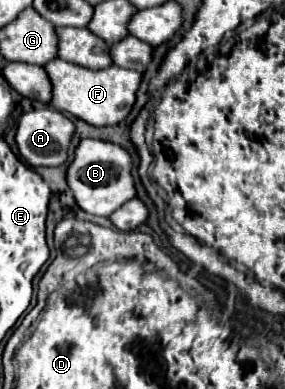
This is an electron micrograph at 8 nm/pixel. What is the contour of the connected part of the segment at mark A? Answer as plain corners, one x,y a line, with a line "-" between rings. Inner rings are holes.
50,107
46,109
34,109
24,113
18,119
18,127
16,127
16,145
20,155
24,157
24,161
30,167
54,167
54,165
62,165
68,157
68,145
70,139
74,135
74,125
70,119
66,119
62,113
58,111
50,111

